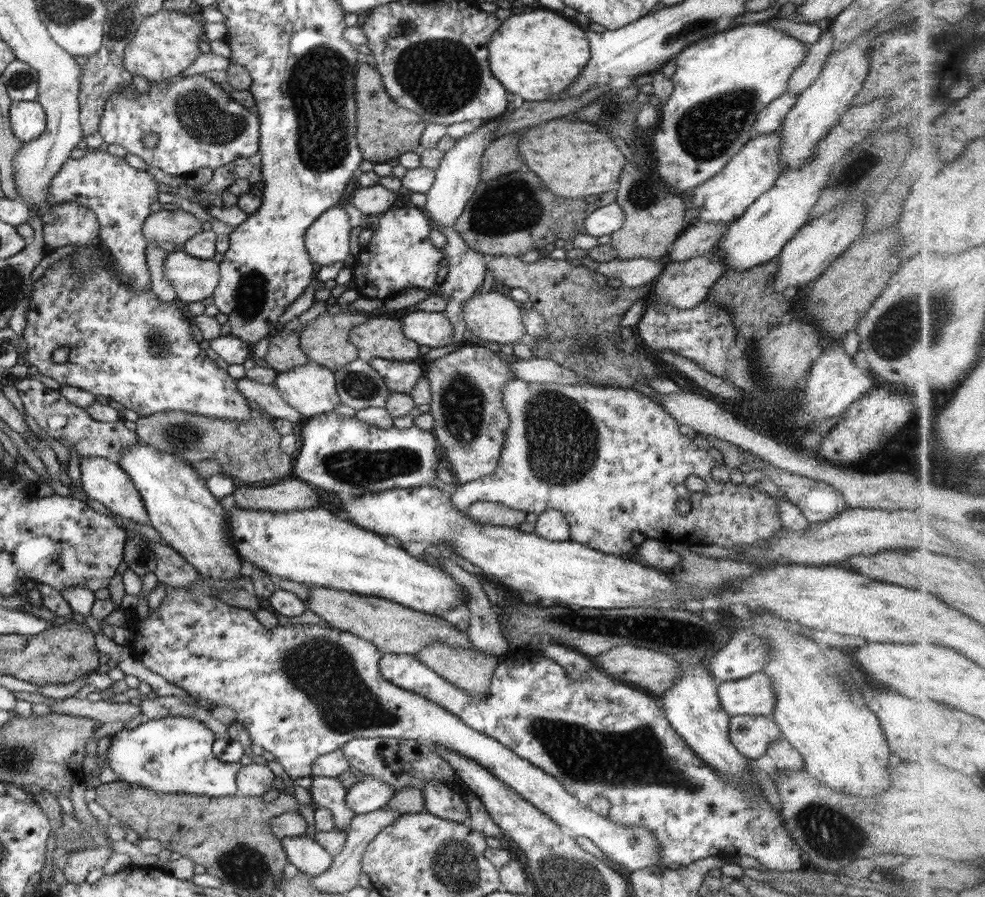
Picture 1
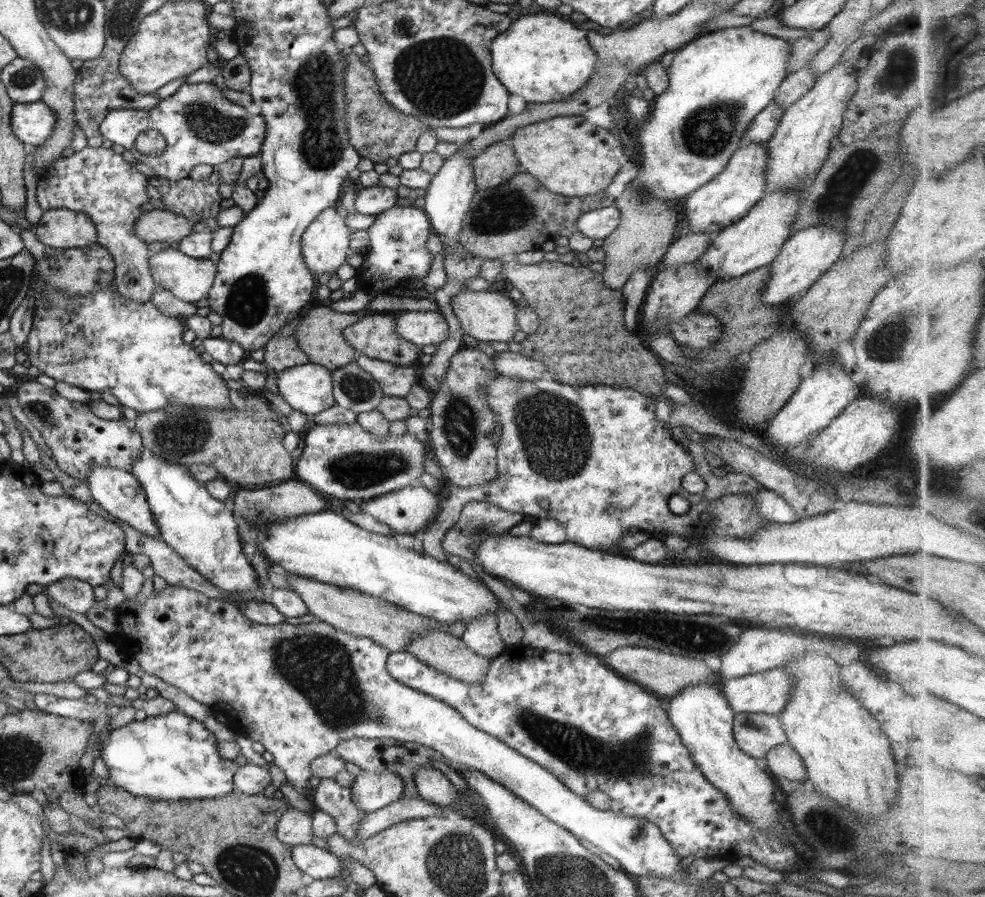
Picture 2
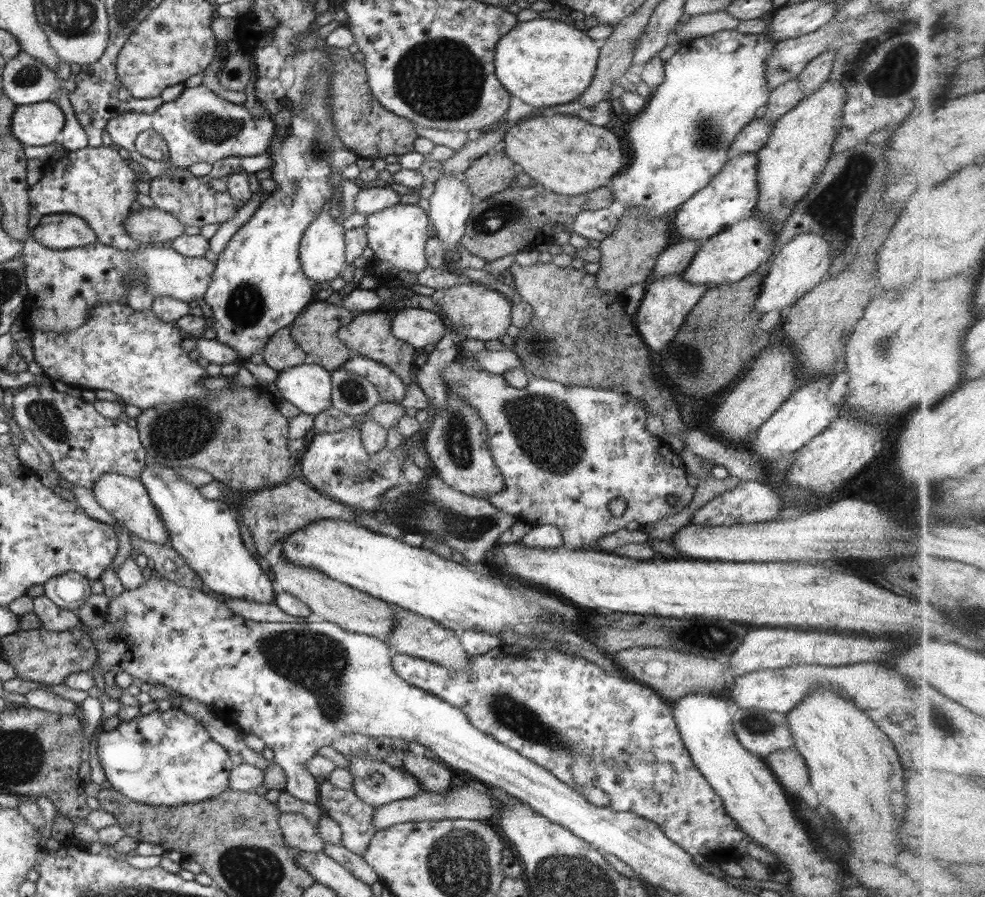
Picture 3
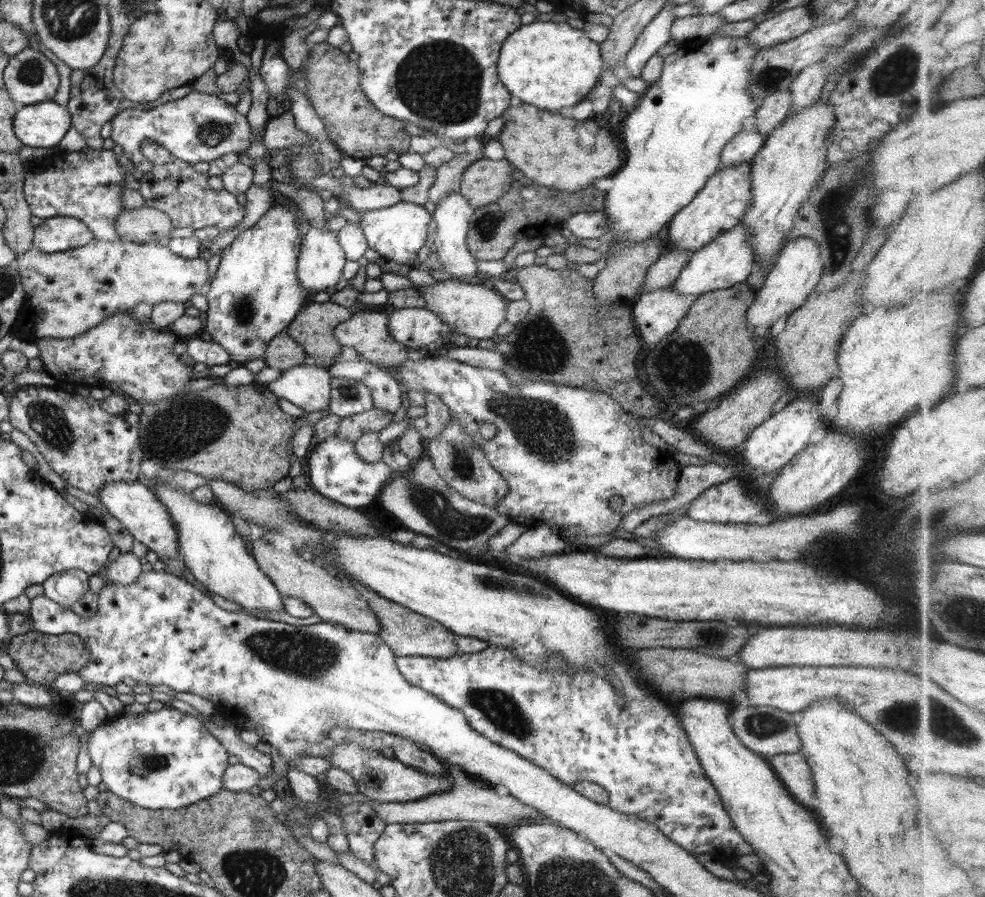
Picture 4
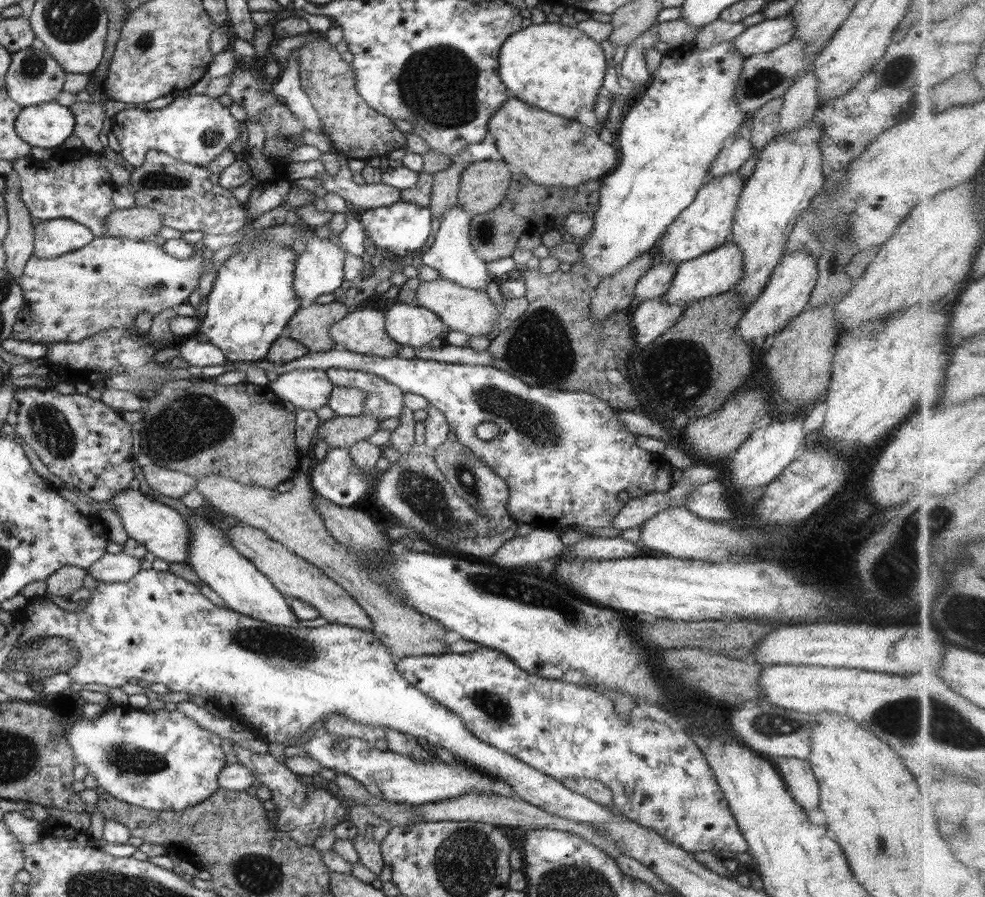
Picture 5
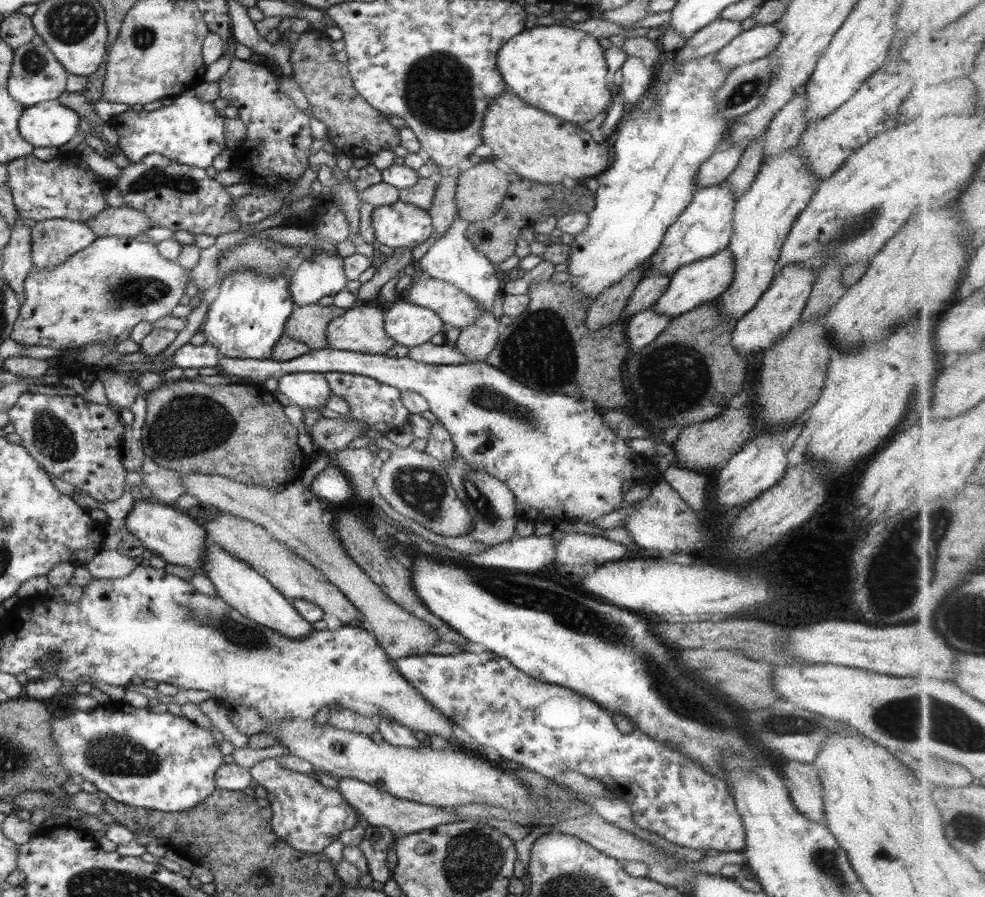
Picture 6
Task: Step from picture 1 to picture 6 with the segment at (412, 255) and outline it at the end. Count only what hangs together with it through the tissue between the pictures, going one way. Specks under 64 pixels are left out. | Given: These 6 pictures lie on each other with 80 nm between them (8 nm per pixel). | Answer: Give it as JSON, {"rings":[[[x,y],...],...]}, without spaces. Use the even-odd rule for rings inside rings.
{"rings":[[[402,201],[375,208],[371,222],[376,240],[392,249],[414,249],[424,244],[432,234],[429,212]]]}

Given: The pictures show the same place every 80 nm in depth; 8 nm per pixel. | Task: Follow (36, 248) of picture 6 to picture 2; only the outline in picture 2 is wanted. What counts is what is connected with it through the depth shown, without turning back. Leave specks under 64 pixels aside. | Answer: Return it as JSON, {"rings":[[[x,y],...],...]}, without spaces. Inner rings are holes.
{"rings":[[[69,208],[44,211],[33,232],[44,245],[52,248],[84,248],[98,242],[95,221],[87,213]]]}

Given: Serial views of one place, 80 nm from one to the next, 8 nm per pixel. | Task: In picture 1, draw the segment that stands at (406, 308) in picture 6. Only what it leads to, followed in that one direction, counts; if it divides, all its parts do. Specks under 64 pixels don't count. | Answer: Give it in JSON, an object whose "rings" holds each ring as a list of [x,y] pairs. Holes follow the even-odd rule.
{"rings":[[[414,311],[406,314],[400,322],[404,334],[419,345],[438,348],[454,340],[455,330],[441,312]]]}

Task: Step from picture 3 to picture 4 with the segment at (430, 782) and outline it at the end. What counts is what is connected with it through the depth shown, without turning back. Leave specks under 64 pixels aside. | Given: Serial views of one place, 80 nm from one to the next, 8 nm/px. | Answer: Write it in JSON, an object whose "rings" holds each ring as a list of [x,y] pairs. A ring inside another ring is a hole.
{"rings":[[[404,739],[400,744],[392,746],[395,758],[402,764],[407,764],[412,768],[417,768],[427,774],[439,776],[445,774],[446,765],[438,757],[432,755],[430,752],[422,751],[418,744],[412,740]]]}

